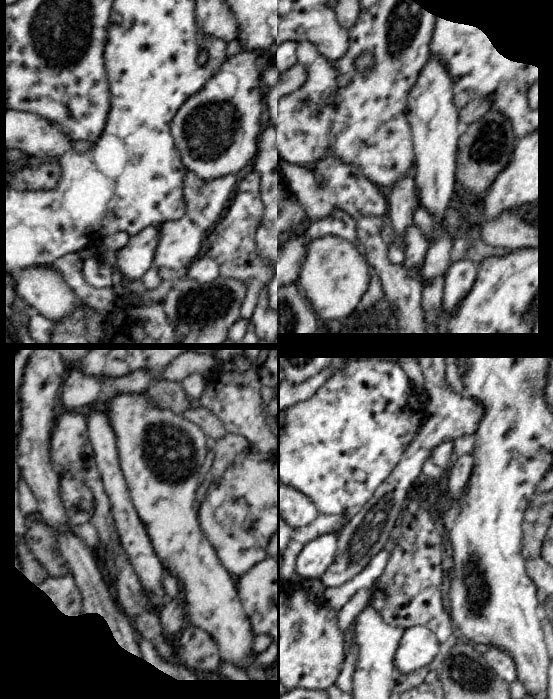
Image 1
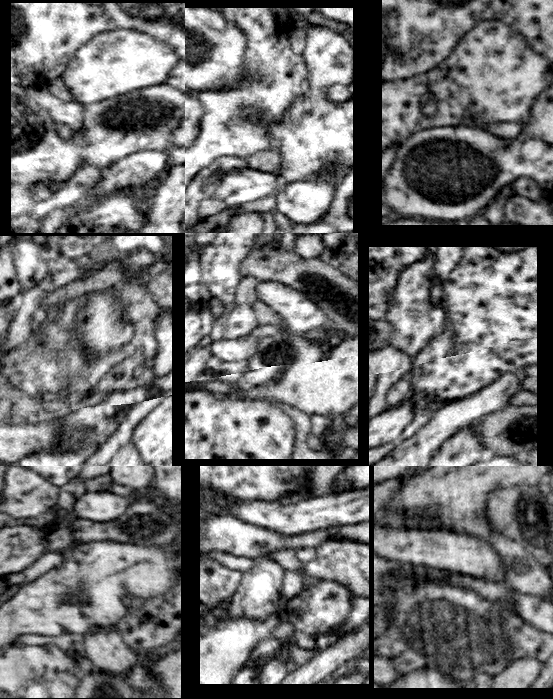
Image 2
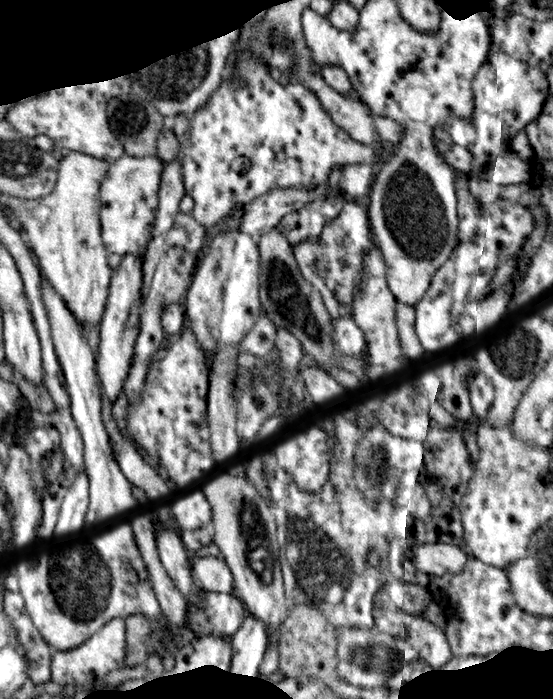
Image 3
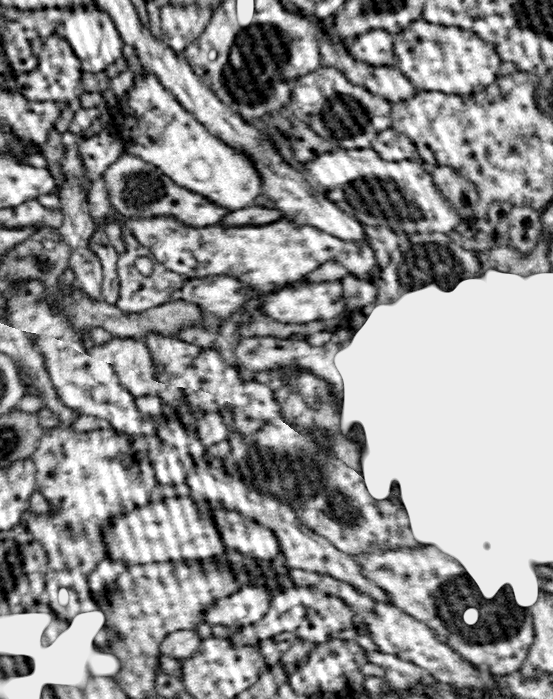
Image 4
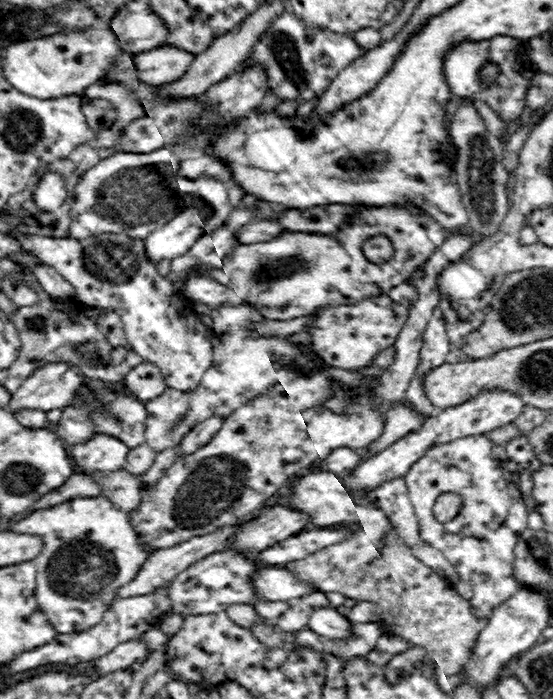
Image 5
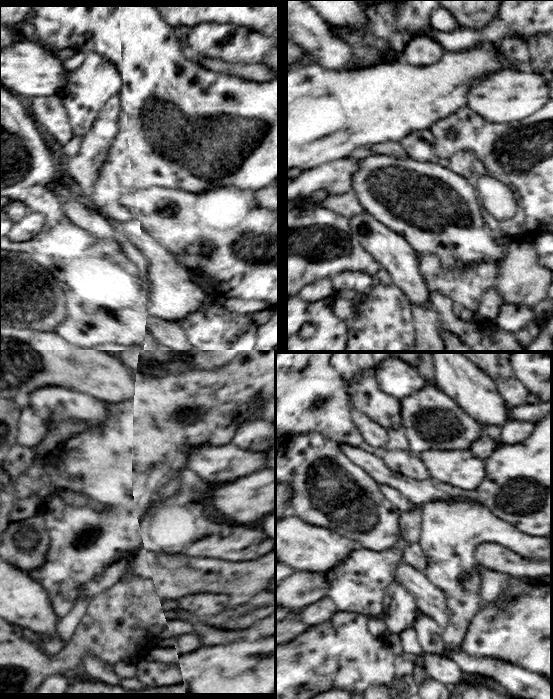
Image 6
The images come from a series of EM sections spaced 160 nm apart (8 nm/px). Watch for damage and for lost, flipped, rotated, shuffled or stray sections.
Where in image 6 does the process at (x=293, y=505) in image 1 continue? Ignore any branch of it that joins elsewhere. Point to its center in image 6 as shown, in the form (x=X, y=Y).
(x=464, y=470)

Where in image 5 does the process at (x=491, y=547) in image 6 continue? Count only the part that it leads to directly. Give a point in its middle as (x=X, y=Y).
(x=6, y=549)

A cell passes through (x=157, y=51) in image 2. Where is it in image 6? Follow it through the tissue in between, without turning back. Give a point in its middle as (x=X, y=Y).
(x=511, y=96)

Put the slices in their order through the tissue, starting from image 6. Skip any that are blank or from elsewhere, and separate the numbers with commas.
6, 5, 4, 3, 2, 1

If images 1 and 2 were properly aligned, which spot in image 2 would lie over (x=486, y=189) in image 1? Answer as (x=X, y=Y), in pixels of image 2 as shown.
(x=487, y=455)

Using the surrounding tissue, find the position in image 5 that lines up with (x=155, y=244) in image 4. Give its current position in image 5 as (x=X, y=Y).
(x=395, y=265)

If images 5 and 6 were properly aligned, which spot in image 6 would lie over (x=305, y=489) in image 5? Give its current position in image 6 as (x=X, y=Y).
(x=249, y=487)

